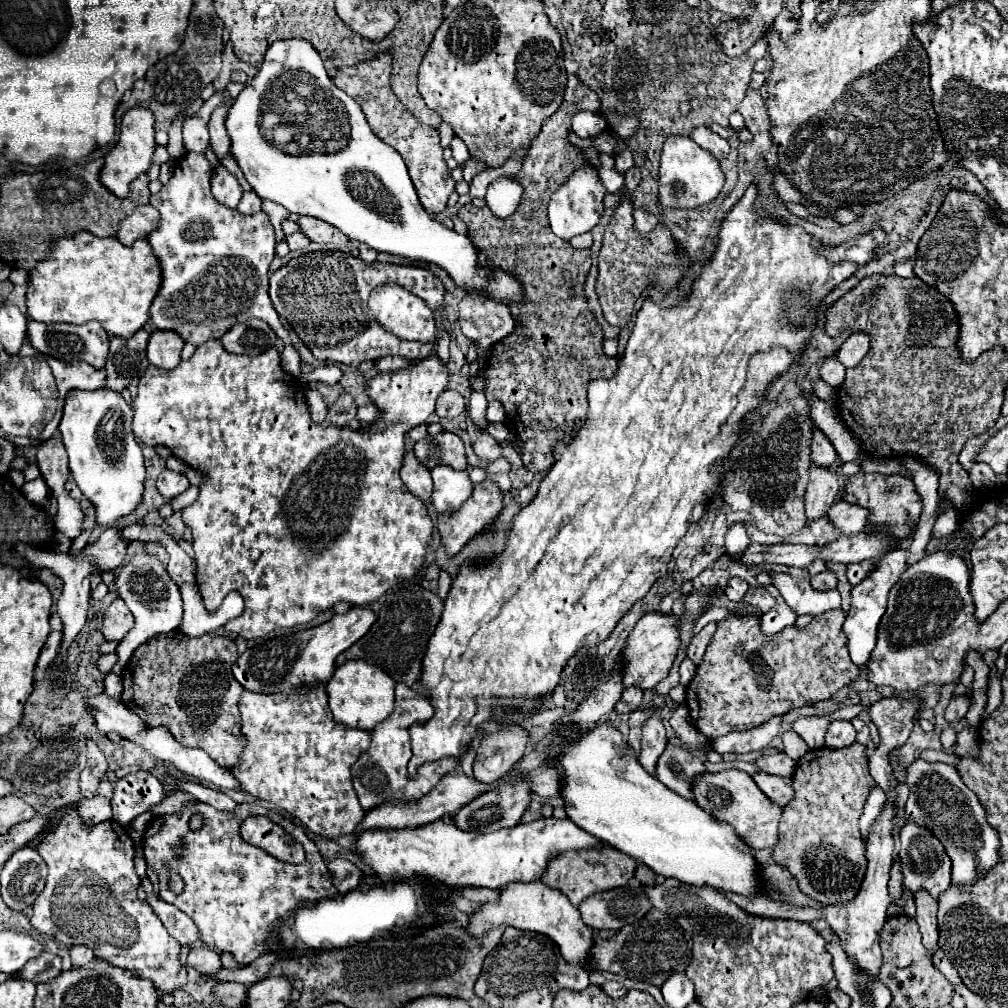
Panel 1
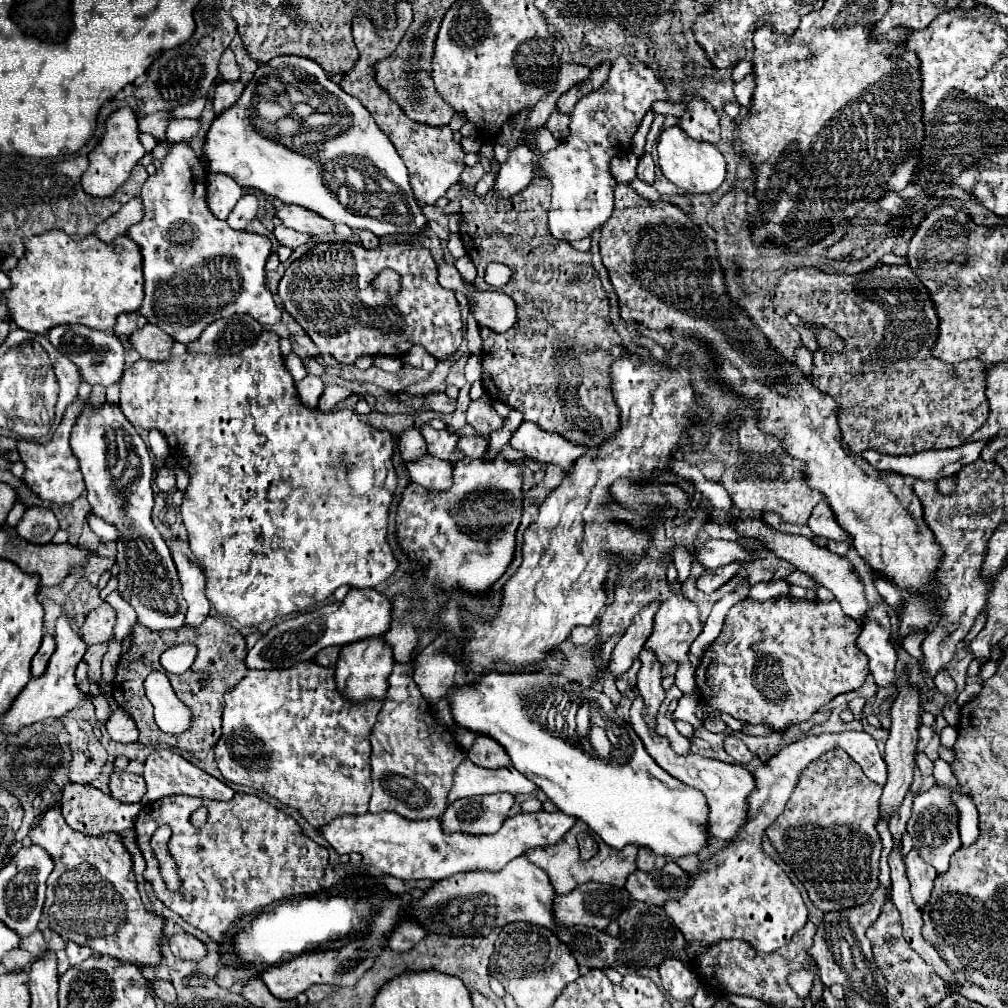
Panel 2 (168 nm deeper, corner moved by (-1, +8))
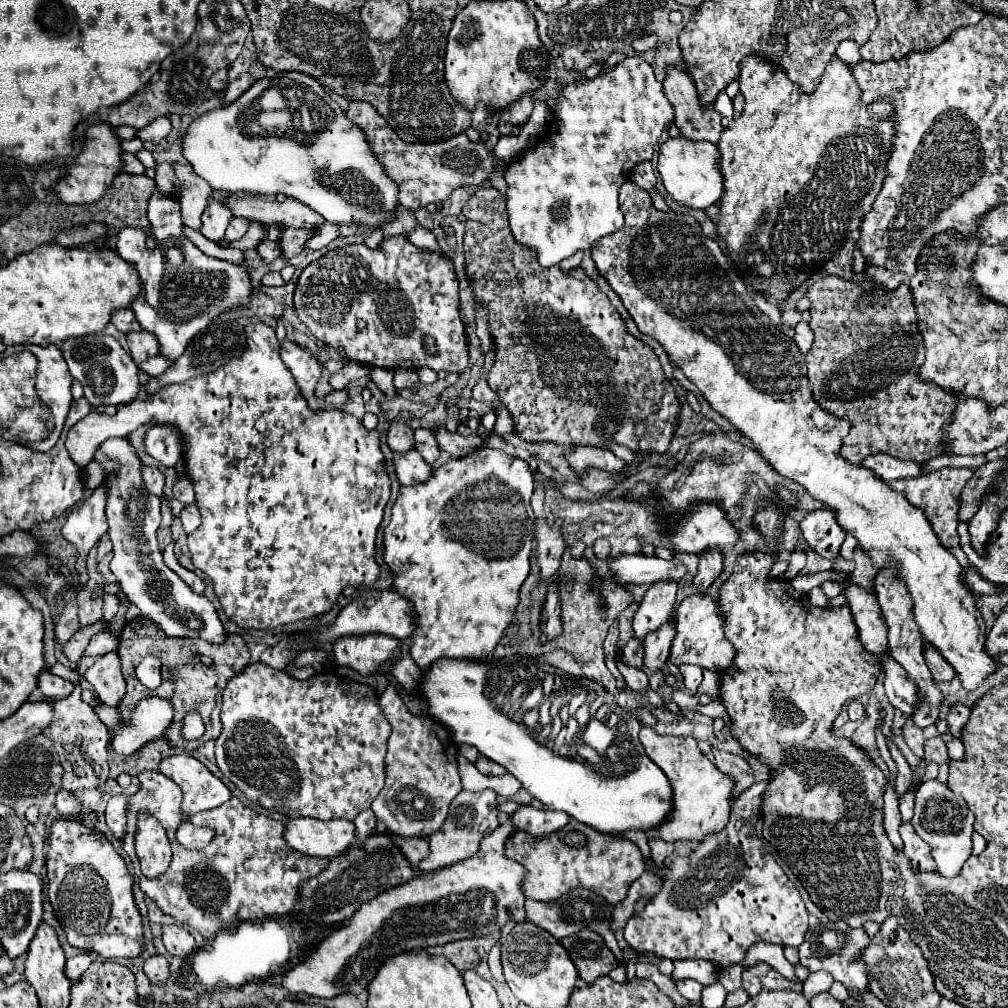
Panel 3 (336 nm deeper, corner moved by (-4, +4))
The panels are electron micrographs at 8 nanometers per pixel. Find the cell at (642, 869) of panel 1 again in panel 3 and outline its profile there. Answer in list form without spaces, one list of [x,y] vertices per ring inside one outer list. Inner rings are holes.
[[[650,838],[648,844],[650,844],[652,860],[656,862],[656,866],[662,866],[664,860],[666,860],[668,856],[672,856],[672,852],[674,852],[674,844],[672,844],[672,842],[664,842],[664,840],[660,840],[660,838]]]

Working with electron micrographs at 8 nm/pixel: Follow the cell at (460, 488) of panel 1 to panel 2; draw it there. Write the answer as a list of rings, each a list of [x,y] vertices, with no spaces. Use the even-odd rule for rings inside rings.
[[[429,454],[405,462],[405,468],[409,472],[409,478],[415,484],[421,484],[429,490],[445,490],[449,488],[449,484],[453,484],[451,480],[451,462],[447,460],[437,460]]]

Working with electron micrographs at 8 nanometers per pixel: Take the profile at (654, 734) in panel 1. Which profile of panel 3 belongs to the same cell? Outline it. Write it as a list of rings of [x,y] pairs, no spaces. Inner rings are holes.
[[[664,624],[660,630],[652,632],[644,640],[644,666],[652,672],[660,672],[668,662],[670,644],[676,630],[670,624]]]

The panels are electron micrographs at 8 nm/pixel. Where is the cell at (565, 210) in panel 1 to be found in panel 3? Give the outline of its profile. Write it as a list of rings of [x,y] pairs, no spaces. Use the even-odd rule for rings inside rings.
[[[632,56],[628,60],[624,58],[612,70],[598,74],[594,80],[576,80],[566,84],[553,117],[546,140],[534,150],[528,150],[522,158],[512,160],[506,168],[506,212],[512,234],[520,244],[538,252],[542,266],[554,266],[576,250],[588,250],[598,238],[622,228],[624,214],[618,208],[618,190],[638,162],[652,158],[662,130],[674,120],[674,108],[668,104],[662,82],[656,80],[652,66],[644,58]]]

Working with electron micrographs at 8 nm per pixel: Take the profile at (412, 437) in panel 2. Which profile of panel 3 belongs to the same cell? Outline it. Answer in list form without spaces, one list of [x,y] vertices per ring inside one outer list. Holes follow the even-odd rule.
[[[392,422],[388,430],[388,446],[394,454],[404,454],[414,450],[416,444],[412,444],[412,428],[402,422]]]

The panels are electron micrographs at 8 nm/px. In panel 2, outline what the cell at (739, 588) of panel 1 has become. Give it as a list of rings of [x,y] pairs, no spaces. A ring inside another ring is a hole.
[[[731,562],[731,564],[727,564],[727,566],[715,568],[715,570],[705,570],[705,572],[697,578],[695,586],[697,586],[701,592],[711,594],[711,592],[715,592],[717,588],[721,588],[727,580],[731,580],[731,578],[737,574],[739,568],[741,568],[739,562]]]

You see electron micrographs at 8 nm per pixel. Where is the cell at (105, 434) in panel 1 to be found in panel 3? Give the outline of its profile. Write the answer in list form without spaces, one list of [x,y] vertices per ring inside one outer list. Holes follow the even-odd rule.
[[[122,438],[104,440],[96,450],[94,460],[104,468],[106,482],[106,518],[108,518],[108,536],[114,544],[114,558],[110,562],[112,574],[118,578],[120,588],[126,598],[136,604],[142,616],[156,620],[156,624],[166,632],[166,636],[188,636],[202,638],[214,644],[222,644],[226,630],[220,624],[220,618],[206,596],[194,594],[178,576],[172,572],[164,560],[162,552],[156,550],[156,530],[160,526],[160,498],[150,496],[140,480],[142,460],[138,458],[136,448]]]

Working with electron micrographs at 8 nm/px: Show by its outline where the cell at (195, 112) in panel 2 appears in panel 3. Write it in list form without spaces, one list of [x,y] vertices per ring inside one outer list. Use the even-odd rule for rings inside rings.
[[[160,116],[158,120],[150,122],[146,128],[138,130],[138,138],[148,140],[148,142],[160,142],[162,138],[166,138],[168,132],[170,132],[170,118],[168,116]]]

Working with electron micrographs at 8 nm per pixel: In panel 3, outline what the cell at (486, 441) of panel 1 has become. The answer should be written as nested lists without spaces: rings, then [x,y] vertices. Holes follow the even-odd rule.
[[[444,428],[436,432],[436,440],[440,442],[440,448],[446,450],[452,456],[468,456],[472,454],[476,448],[482,446],[482,438],[480,436],[460,436],[460,434],[450,434]]]

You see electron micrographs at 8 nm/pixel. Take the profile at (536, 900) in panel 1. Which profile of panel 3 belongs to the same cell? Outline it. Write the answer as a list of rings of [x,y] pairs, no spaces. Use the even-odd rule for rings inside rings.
[[[512,822],[500,824],[490,836],[486,836],[480,842],[480,850],[478,854],[474,854],[470,860],[452,864],[448,868],[440,868],[436,872],[432,872],[432,876],[424,876],[424,878],[414,878],[410,880],[410,884],[402,884],[396,886],[392,890],[382,892],[380,896],[376,896],[374,900],[364,902],[356,914],[350,918],[350,922],[346,926],[342,926],[340,930],[332,932],[326,940],[322,940],[322,944],[318,946],[318,950],[302,964],[294,966],[292,970],[284,972],[284,980],[282,986],[288,994],[300,994],[306,992],[310,996],[320,996],[320,998],[334,998],[338,994],[356,994],[360,996],[370,980],[376,976],[378,968],[384,964],[384,960],[412,950],[412,948],[428,948],[428,946],[438,946],[438,944],[448,944],[454,940],[462,940],[462,938],[474,938],[474,936],[486,936],[492,934],[494,926],[504,928],[508,924],[510,918],[514,918],[514,922],[524,922],[524,866],[516,864],[514,860],[506,860],[504,856],[504,842],[506,842],[506,834],[510,834],[512,830]]]

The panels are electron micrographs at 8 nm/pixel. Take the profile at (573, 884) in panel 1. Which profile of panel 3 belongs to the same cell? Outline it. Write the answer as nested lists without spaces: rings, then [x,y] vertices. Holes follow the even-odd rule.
[[[570,820],[568,828],[562,828],[546,838],[532,838],[524,832],[516,832],[506,842],[506,856],[510,860],[520,862],[528,870],[528,876],[524,880],[524,894],[526,898],[540,902],[556,900],[564,892],[570,892],[572,888],[588,888],[602,896],[606,902],[618,904],[628,894],[630,884],[644,874],[644,858],[634,842],[626,838],[600,834],[594,828],[576,820]],[[570,830],[582,832],[588,844],[584,848],[568,846],[564,842],[564,836]]]

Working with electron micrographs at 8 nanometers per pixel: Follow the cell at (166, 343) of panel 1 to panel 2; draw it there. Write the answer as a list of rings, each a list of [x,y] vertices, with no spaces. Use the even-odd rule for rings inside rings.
[[[153,324],[137,328],[137,332],[129,336],[129,342],[139,352],[139,356],[149,360],[165,360],[165,356],[171,354],[173,346],[173,340],[169,340],[169,336],[165,336],[165,332]]]

